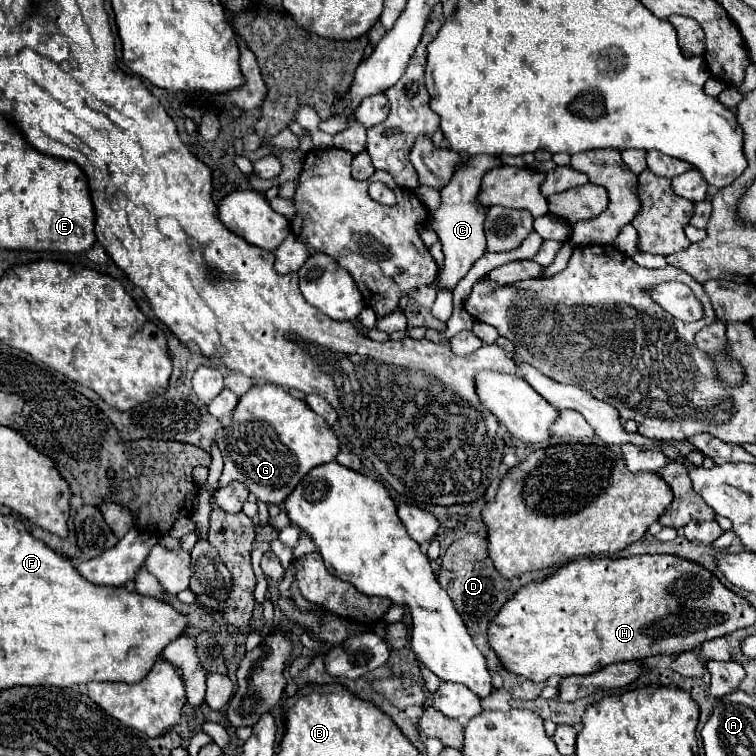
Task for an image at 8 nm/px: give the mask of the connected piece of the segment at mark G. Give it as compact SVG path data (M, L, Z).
M266 382L240 396L232 412L232 424L222 430L222 436L218 434L216 442L224 454L224 470L218 484L226 486L232 480L240 480L258 500L278 506L314 466L332 462L340 452L340 440L334 430L304 400L296 400L284 388Z

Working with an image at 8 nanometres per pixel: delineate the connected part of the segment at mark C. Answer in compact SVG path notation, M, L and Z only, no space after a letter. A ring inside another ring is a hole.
M480 154L480 156L470 156L464 164L456 166L456 172L452 174L452 180L440 190L440 206L438 210L428 214L428 222L434 228L434 232L438 234L442 246L444 246L444 268L440 272L438 284L436 288L440 290L454 290L456 284L466 276L466 272L474 266L474 262L478 258L484 256L486 252L486 236L484 236L484 218L488 208L484 208L478 200L478 192L480 192L480 180L482 176L500 166L502 162L494 156L488 154Z

